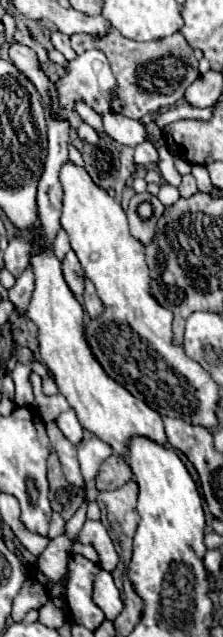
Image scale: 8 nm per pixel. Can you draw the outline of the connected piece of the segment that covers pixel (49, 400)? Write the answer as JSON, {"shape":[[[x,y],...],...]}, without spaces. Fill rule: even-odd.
{"shape":[[[30,372],[30,384],[32,384],[32,390],[34,390],[34,406],[36,412],[40,412],[40,418],[44,422],[50,422],[50,420],[56,420],[62,412],[70,410],[70,404],[64,400],[62,394],[56,394],[56,396],[46,396],[42,394],[42,378],[36,374],[36,372]]]}

